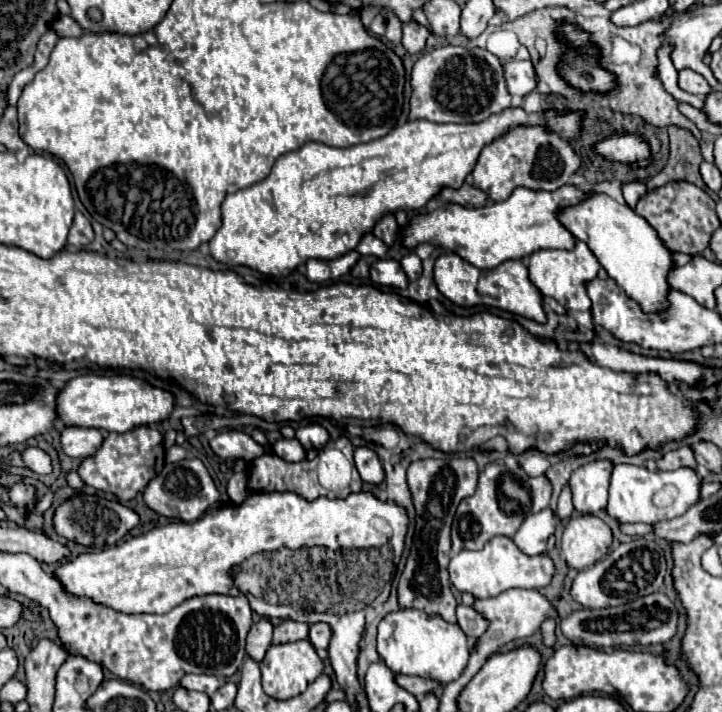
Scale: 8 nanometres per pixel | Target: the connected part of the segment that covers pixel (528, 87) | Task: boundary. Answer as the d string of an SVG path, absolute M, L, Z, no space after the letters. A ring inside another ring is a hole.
M510 60L504 64L504 78L508 92L512 96L522 98L524 94L532 92L536 88L536 76L534 68L528 60Z

